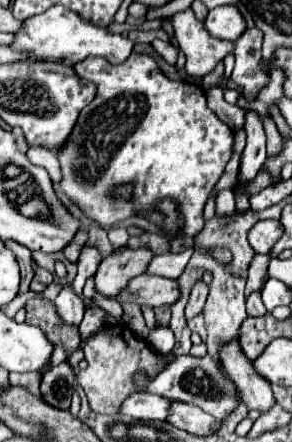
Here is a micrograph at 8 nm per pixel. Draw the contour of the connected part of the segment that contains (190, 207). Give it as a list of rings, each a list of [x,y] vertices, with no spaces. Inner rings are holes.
[[[134,53],[120,65],[110,65],[102,57],[92,57],[84,59],[74,69],[78,77],[96,83],[96,97],[80,111],[68,141],[54,151],[62,169],[60,189],[86,219],[94,219],[100,227],[110,227],[132,215],[146,217],[150,223],[160,225],[162,213],[156,207],[164,199],[172,199],[176,201],[184,219],[180,233],[184,233],[184,237],[196,237],[204,227],[202,209],[210,199],[218,179],[224,175],[224,167],[232,159],[232,129],[228,129],[228,125],[222,123],[212,109],[208,109],[206,95],[196,83],[168,79],[148,55]],[[120,187],[132,187],[132,197],[116,197],[114,191]]]

